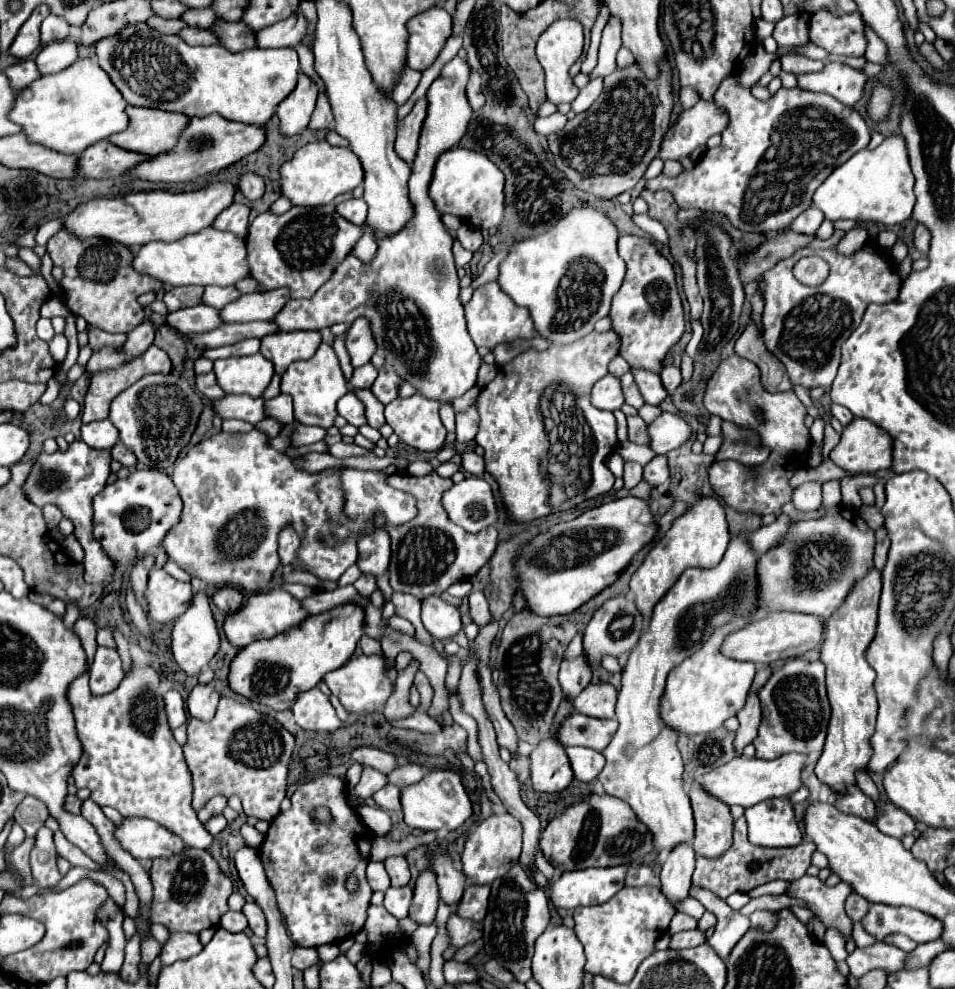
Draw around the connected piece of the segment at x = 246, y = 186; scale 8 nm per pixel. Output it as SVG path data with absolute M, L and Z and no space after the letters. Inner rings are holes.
M245 173L241 179L239 179L239 189L243 191L243 195L249 199L249 201L255 201L263 195L265 191L265 183L263 179L257 175L257 173Z

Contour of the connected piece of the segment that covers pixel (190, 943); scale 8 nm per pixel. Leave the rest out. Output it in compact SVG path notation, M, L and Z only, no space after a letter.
M175 933L169 937L169 941L161 949L161 963L173 965L175 961L185 961L197 953L201 953L203 945L195 935L189 933Z

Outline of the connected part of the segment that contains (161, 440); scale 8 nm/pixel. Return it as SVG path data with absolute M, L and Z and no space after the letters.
M153 373L141 377L135 385L131 385L129 389L125 389L121 395L115 397L115 401L111 403L109 421L119 429L121 443L123 443L123 423L125 425L131 423L131 427L127 427L125 447L129 447L135 453L137 461L143 467L163 471L175 463L181 449L187 447L187 443L191 441L201 411L203 401L195 393L195 389L191 389L187 379L175 373L167 375Z

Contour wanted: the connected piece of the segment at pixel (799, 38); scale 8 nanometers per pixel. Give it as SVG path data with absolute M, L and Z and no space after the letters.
M809 13L779 19L775 23L773 37L781 53L787 53L797 45L805 45L809 41Z

